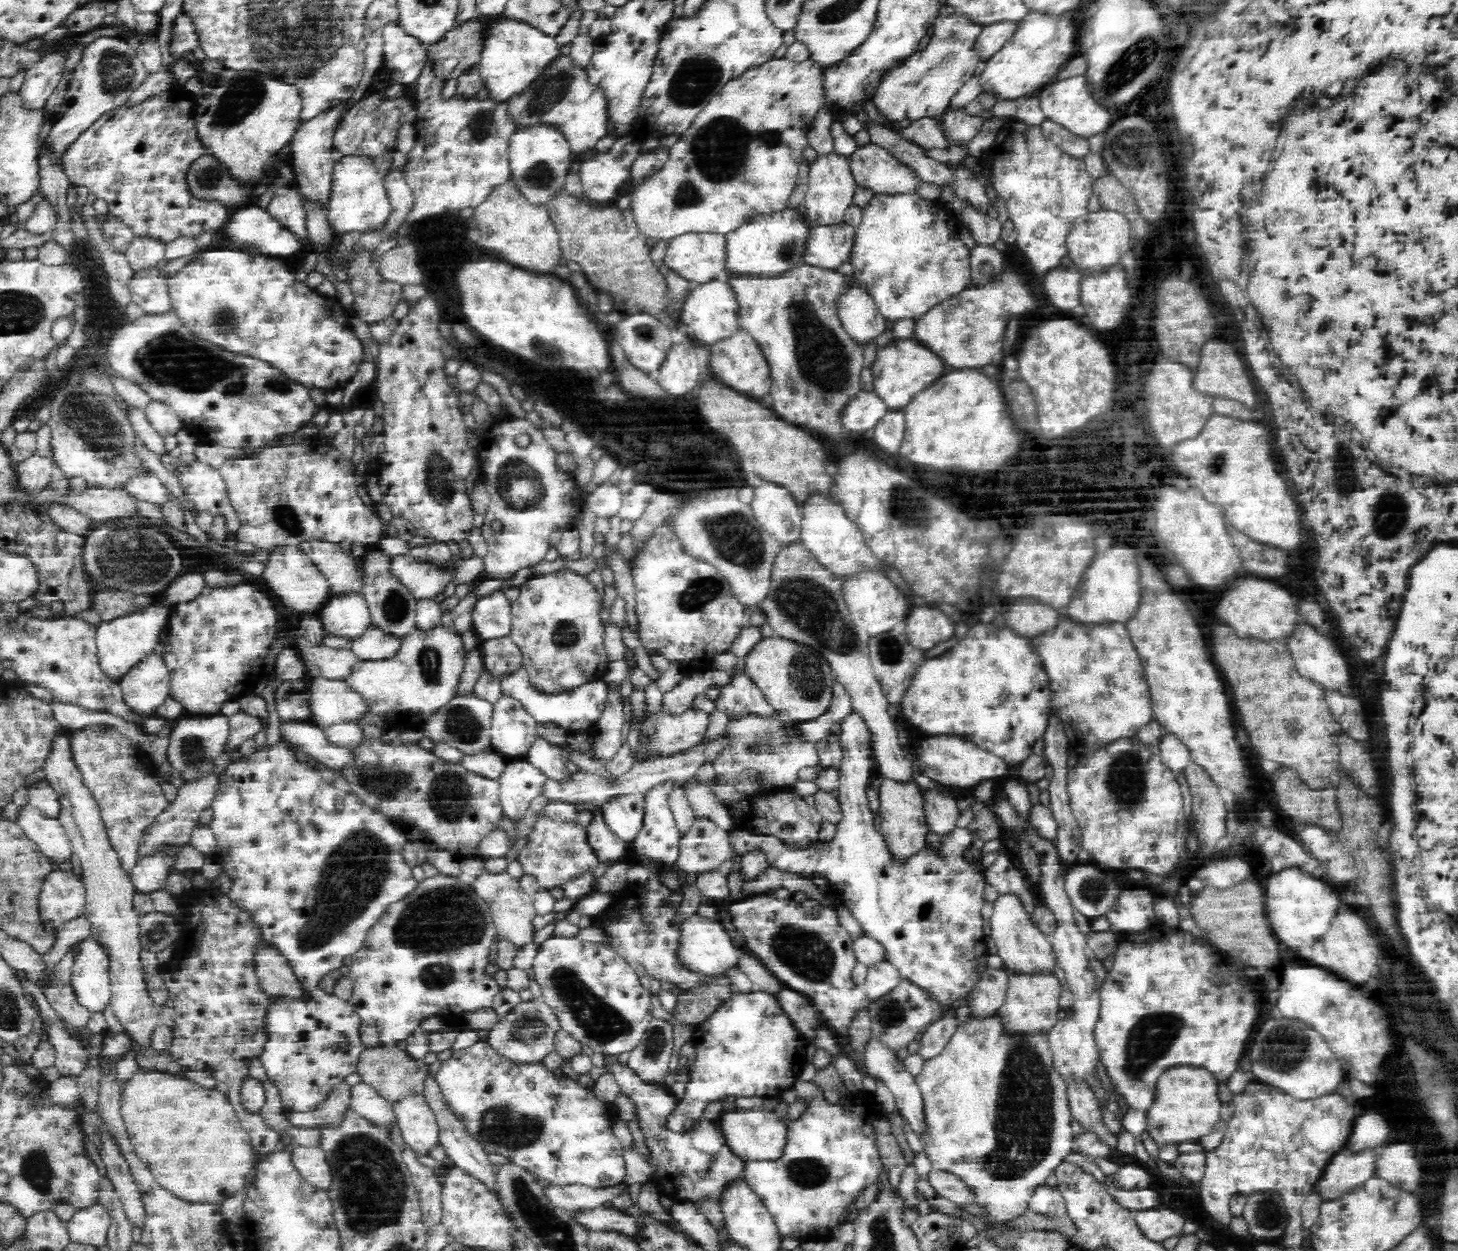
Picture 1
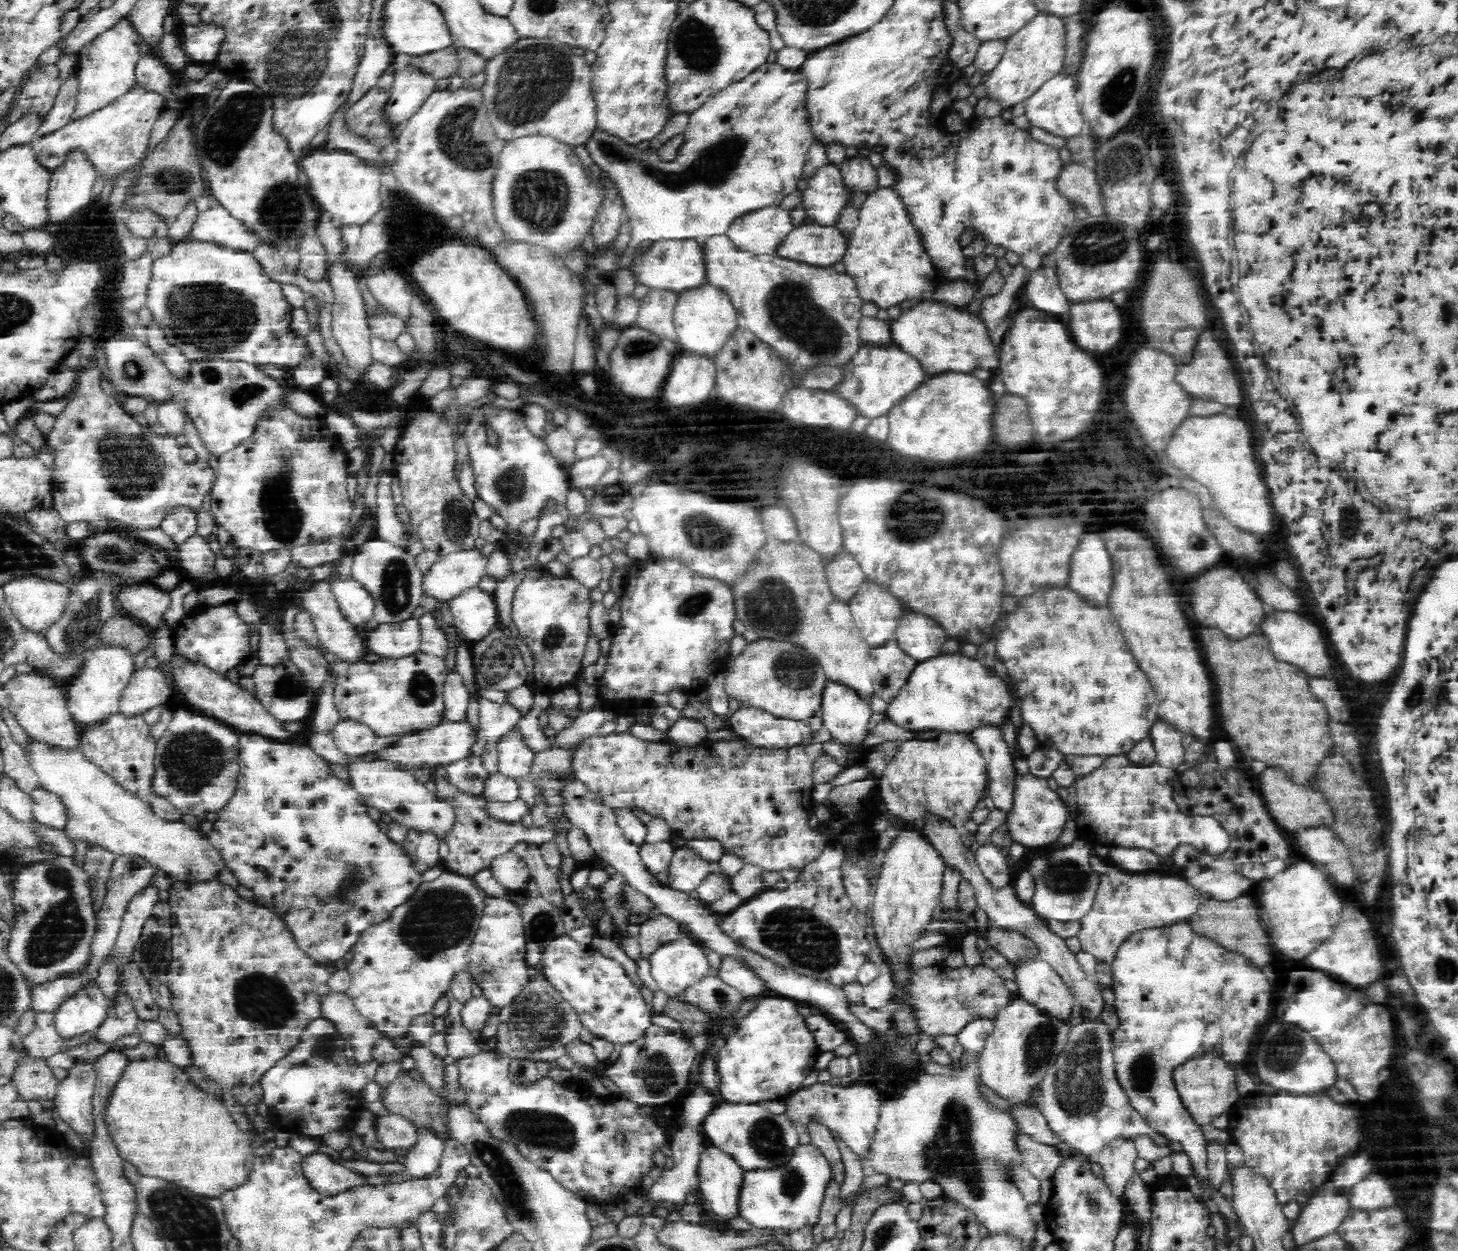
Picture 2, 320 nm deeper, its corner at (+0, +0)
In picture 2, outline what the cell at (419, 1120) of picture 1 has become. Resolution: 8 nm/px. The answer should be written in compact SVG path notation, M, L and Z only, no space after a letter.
M416 1128L416 1141L406 1150L404 1173L409 1178L429 1177L439 1167L444 1148L445 1140L432 1128Z

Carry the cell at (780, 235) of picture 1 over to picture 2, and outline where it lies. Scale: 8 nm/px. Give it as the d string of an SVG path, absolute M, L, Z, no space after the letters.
M764 207L737 218L725 235L736 250L754 256L776 255L793 228L790 210Z

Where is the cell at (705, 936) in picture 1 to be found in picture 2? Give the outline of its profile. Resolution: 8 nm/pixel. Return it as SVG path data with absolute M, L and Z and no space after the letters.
M685 929L679 932L676 940L667 942L656 952L650 954L648 962L651 966L651 976L656 981L658 989L662 990L670 999L678 998L688 986L699 982L704 976L708 976L708 970L710 970L710 962L704 954L704 948L698 946L698 942L691 934L687 934Z

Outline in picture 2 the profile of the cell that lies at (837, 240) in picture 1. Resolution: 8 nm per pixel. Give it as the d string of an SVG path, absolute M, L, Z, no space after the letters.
M802 224L794 227L778 248L779 257L808 263L815 267L832 267L843 260L847 236L835 226Z

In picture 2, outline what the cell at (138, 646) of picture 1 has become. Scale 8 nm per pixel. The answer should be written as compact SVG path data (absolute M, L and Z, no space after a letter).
M104 643L96 644L94 648L90 648L85 652L86 662L82 666L82 670L72 683L65 688L66 703L70 713L78 724L80 730L86 725L101 723L109 716L119 712L119 702L122 698L123 690L129 683L129 680L134 672L134 655L128 649L121 645L108 645Z

